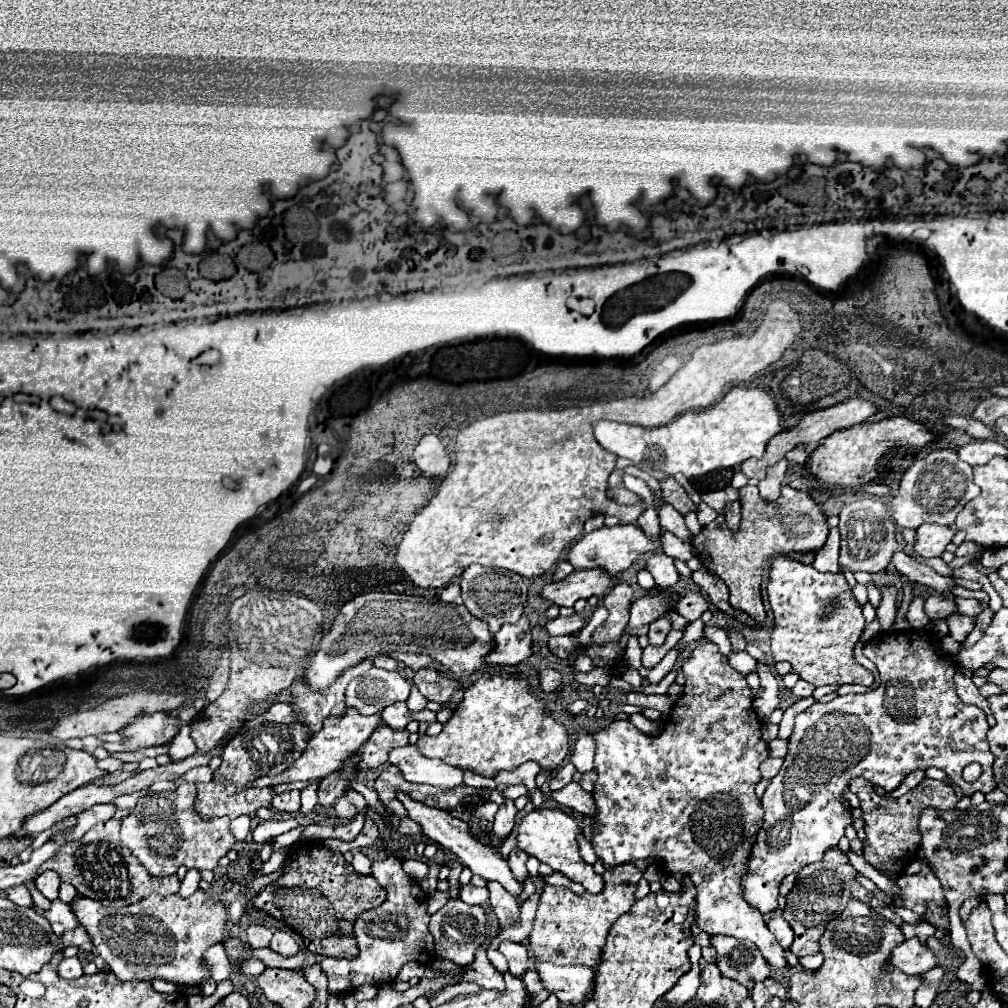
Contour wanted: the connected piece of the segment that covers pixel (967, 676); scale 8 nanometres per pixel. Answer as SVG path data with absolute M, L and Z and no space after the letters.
M958 667L956 671L956 691L958 691L958 697L964 701L964 703L970 703L970 705L976 705L980 707L986 715L990 715L990 705L988 705L988 699L980 695L978 687L972 683L972 671L964 669L964 667Z

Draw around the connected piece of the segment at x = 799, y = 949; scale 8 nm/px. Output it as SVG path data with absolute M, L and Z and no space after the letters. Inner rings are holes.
M834 847L830 849L824 859L812 865L802 867L802 871L796 877L796 885L792 887L792 891L786 895L786 907L782 911L784 919L790 923L790 927L796 933L796 939L792 943L792 953L798 957L806 957L806 955L816 955L820 951L820 937L824 933L824 925L828 915L840 915L846 909L846 903L850 899L858 899L864 901L866 905L874 905L878 903L878 907L888 905L892 899L890 895L886 895L884 891L866 891L858 881L856 881L856 871L852 869L852 865L848 863L846 857L840 855L840 849ZM848 889L858 889L858 891L848 891ZM846 895L860 895L860 897L846 897Z

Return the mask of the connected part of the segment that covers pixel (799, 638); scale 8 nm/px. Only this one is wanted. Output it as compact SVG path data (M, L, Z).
M778 555L770 565L766 593L774 615L770 635L774 661L788 661L800 679L816 687L834 683L860 683L870 687L874 683L874 675L858 665L852 655L866 621L842 573L818 573L812 565Z

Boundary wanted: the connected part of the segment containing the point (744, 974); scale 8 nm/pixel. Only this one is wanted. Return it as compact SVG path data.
M716 935L712 937L712 945L718 951L716 965L724 977L736 979L748 989L752 989L754 983L770 977L770 965L754 943L742 943L734 937Z

